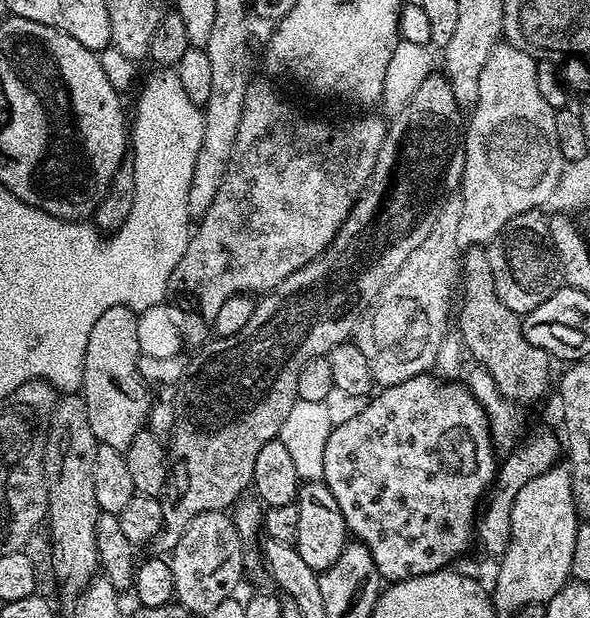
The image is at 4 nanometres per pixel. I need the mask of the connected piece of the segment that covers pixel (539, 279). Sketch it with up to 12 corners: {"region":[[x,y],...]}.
{"region":[[512,218],[485,249],[500,302],[536,310],[563,287],[549,223]]}

